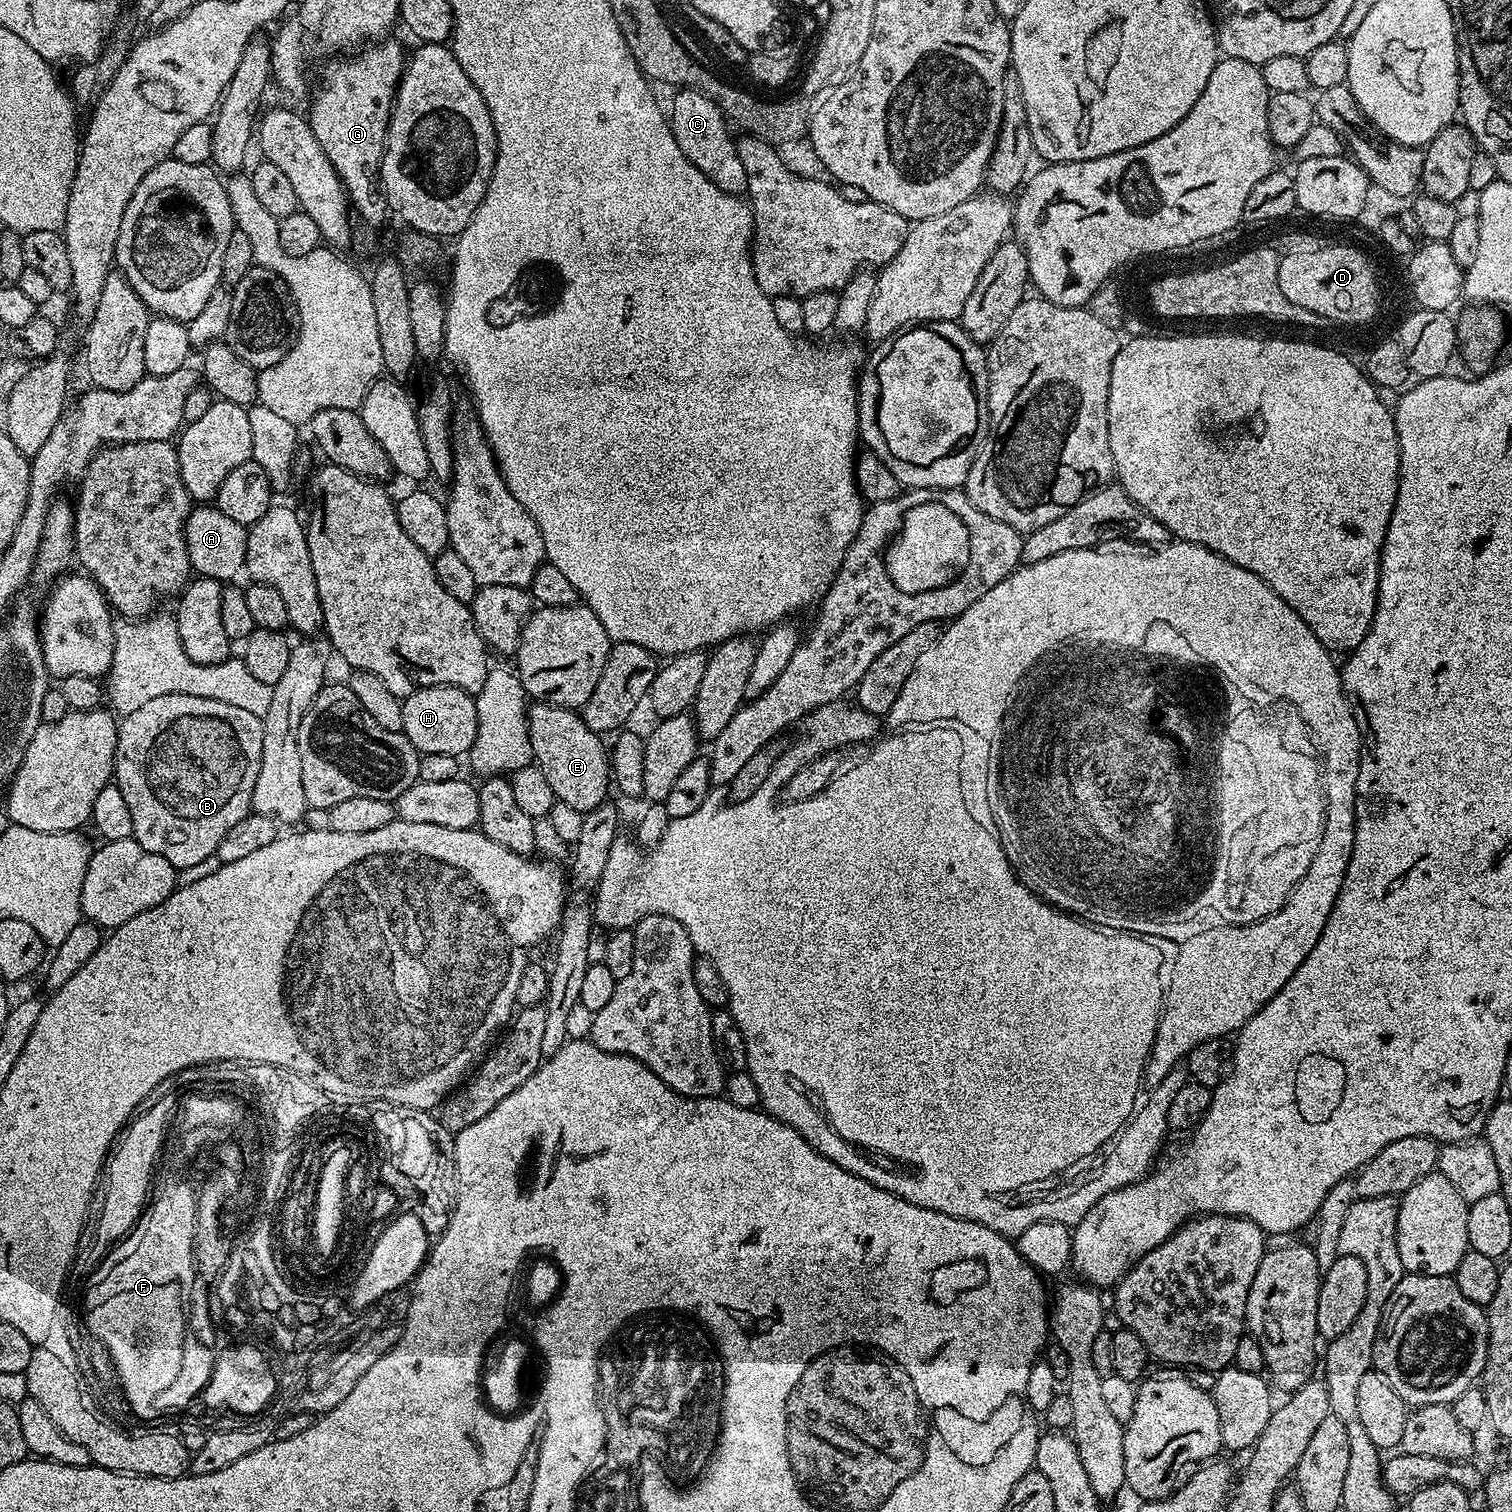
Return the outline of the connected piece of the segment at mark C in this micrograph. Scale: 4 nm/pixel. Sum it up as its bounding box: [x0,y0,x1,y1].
[670,87,748,197]

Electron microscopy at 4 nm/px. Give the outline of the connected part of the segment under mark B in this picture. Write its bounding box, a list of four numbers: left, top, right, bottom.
[112,694,263,870]

